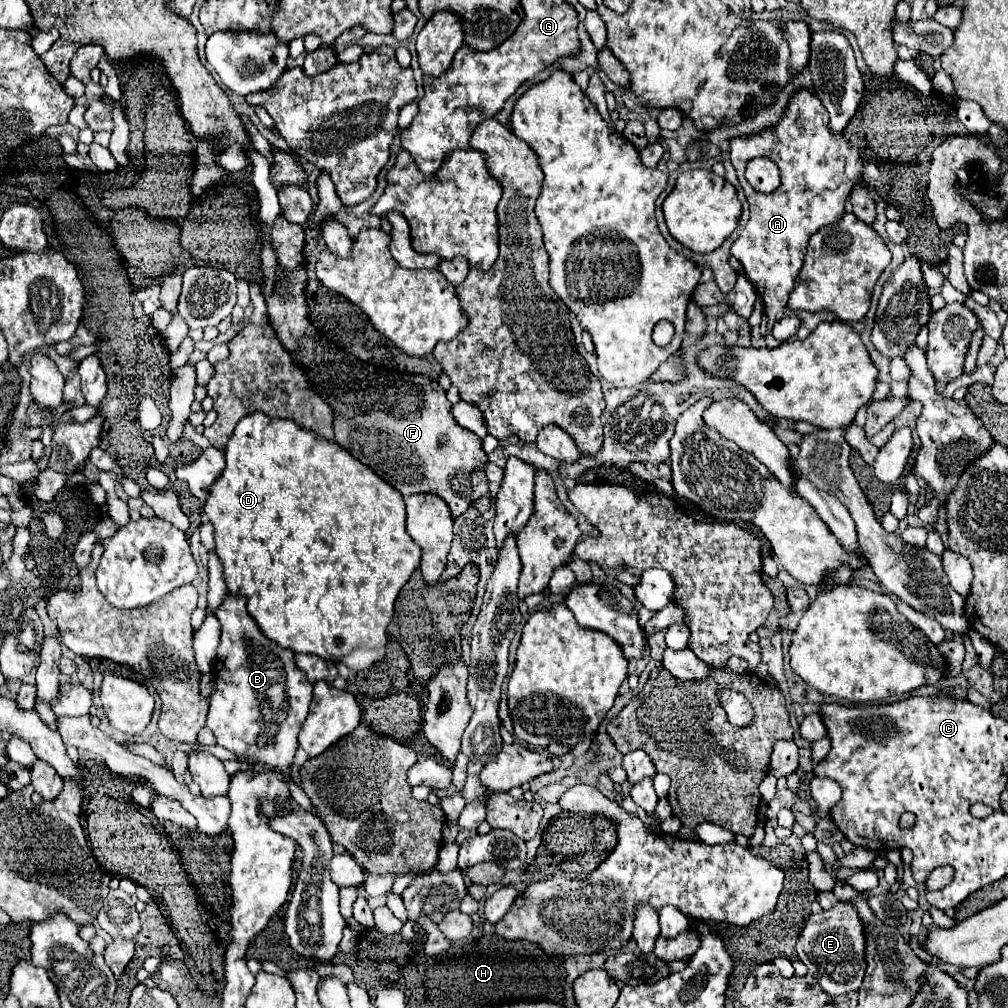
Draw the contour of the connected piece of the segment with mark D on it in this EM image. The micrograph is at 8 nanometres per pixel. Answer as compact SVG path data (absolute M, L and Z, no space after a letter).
M259 411L255 415L243 417L237 423L225 451L227 451L227 467L213 481L209 497L203 503L203 509L209 523L215 529L215 543L217 543L215 551L223 563L223 575L229 593L245 595L247 609L253 615L253 619L259 623L261 631L285 649L291 649L295 653L313 653L333 663L345 661L345 665L353 671L369 669L373 663L381 661L385 657L387 625L393 617L395 599L401 587L409 581L413 571L419 567L419 559L421 559L421 549L413 543L413 539L405 531L405 501L399 495L399 491L395 491L373 469L363 465L359 459L355 459L351 453L347 453L347 449L343 449L335 441L321 439L319 433L307 431L291 419L271 419L269 415L263 415Z

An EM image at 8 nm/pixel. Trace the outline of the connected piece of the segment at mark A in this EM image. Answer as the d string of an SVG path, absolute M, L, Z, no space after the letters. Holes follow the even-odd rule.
M799 89L791 95L783 117L767 129L761 129L757 135L733 137L729 141L731 163L737 171L739 183L747 193L751 207L751 217L743 229L745 235L731 245L731 255L743 263L745 275L755 285L757 293L763 297L763 307L767 315L767 347L777 347L777 341L771 335L773 323L785 315L797 315L801 327L793 339L805 339L819 323L833 323L835 317L829 311L823 313L795 313L789 309L787 299L793 293L797 271L803 267L803 257L809 245L809 237L831 223L837 223L845 213L845 201L855 179L863 173L863 161L859 151L849 145L843 133L829 129L829 115L819 103L819 99L809 89ZM751 157L769 157L781 171L781 185L773 193L755 191L745 179L745 165Z

